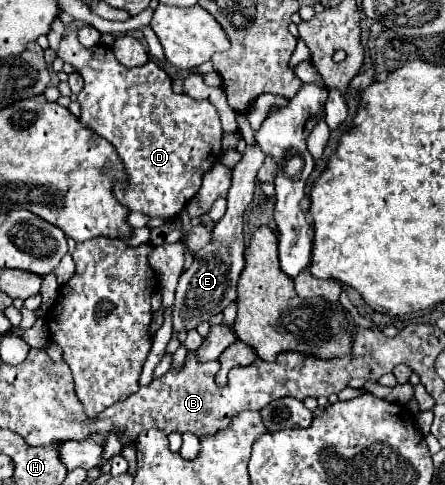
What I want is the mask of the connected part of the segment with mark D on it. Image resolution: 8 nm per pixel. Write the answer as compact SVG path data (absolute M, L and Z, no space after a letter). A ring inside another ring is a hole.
M72 29L62 39L58 47L58 57L64 63L70 63L84 79L84 89L78 93L78 103L82 107L80 121L88 125L94 133L108 139L124 161L130 187L114 187L118 201L130 211L142 211L150 217L176 217L180 209L198 193L204 173L216 161L220 161L220 141L224 131L216 107L208 99L198 101L186 93L174 93L170 75L158 63L146 63L142 67L128 69L116 61L116 55L110 47L80 47L78 29Z

